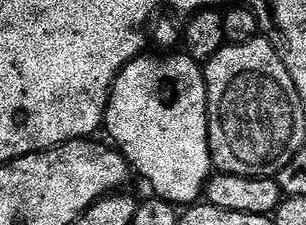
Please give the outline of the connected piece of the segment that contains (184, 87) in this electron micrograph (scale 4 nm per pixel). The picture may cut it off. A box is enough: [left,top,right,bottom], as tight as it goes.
[104,53,214,208]

